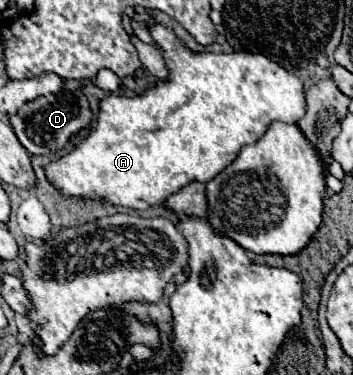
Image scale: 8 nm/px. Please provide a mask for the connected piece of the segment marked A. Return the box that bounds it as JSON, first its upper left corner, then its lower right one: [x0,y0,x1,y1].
[45,24,305,210]

